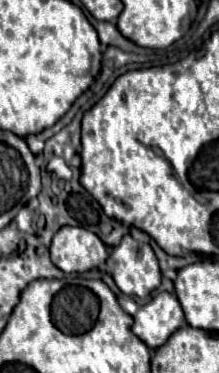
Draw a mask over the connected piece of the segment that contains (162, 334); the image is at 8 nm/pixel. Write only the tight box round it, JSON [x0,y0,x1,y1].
[133,293,185,347]

